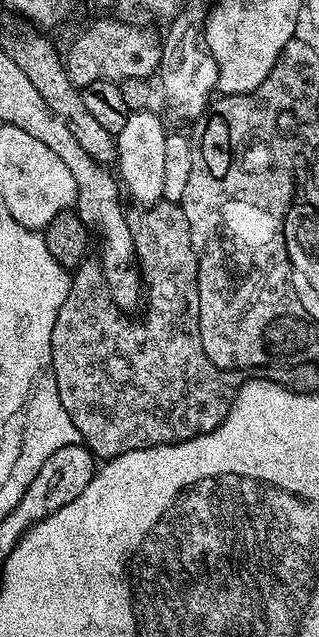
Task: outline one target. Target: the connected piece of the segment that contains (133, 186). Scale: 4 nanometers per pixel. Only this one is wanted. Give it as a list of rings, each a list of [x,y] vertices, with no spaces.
[[[155,110],[133,111],[128,116],[126,126],[115,135],[116,140],[116,158],[115,166],[120,166],[118,172],[119,182],[123,190],[136,203],[141,203],[141,208],[152,207],[160,199],[164,198],[164,178],[166,177],[166,137],[169,132],[164,128],[164,123],[155,115]]]

